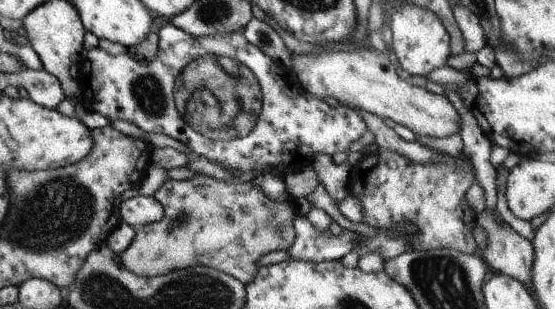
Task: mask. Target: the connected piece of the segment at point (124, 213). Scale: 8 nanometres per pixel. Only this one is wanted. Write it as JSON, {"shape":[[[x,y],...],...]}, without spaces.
{"shape":[[[138,193],[135,197],[120,203],[119,214],[121,222],[131,227],[135,227],[135,225],[148,226],[163,217],[163,210],[153,196],[142,196]]]}

